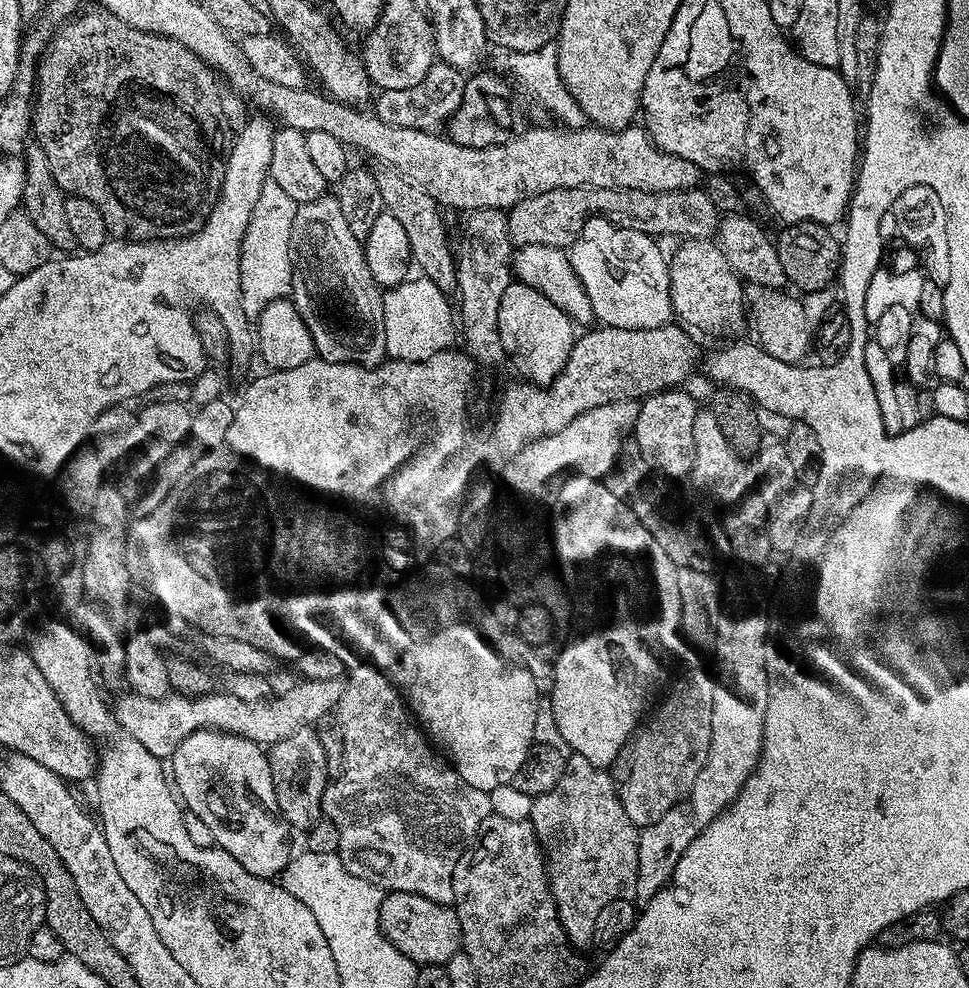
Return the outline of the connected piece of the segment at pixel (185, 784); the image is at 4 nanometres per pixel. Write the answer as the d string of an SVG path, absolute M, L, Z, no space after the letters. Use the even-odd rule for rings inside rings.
M213 728L200 730L192 734L186 742L182 742L182 746L178 746L176 753L170 757L170 776L183 807L198 814L199 818L206 822L206 826L210 826L216 839L215 847L238 858L238 862L242 862L242 866L246 866L246 870L250 870L250 874L255 876L276 878L283 873L290 859L290 829L285 824L284 817L274 810L274 782L270 774L267 751L261 745L229 732L216 732Z

